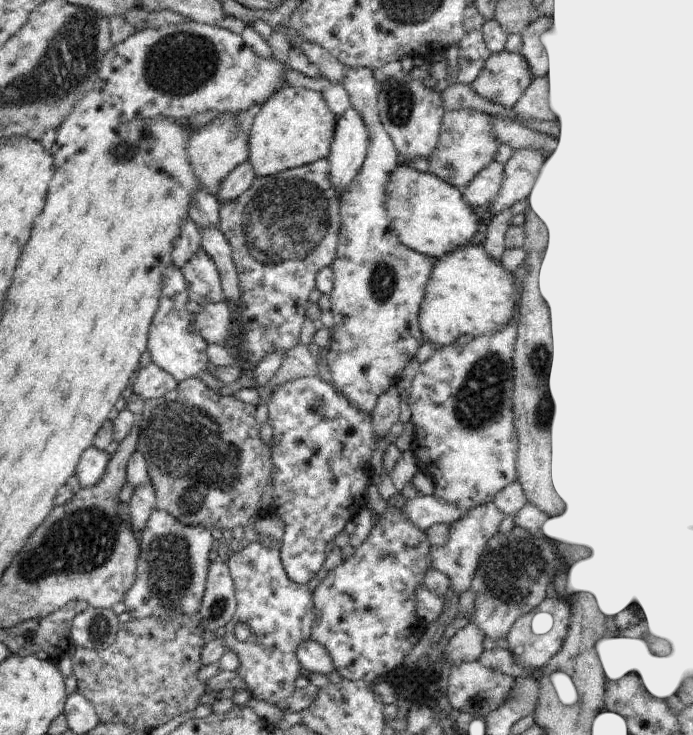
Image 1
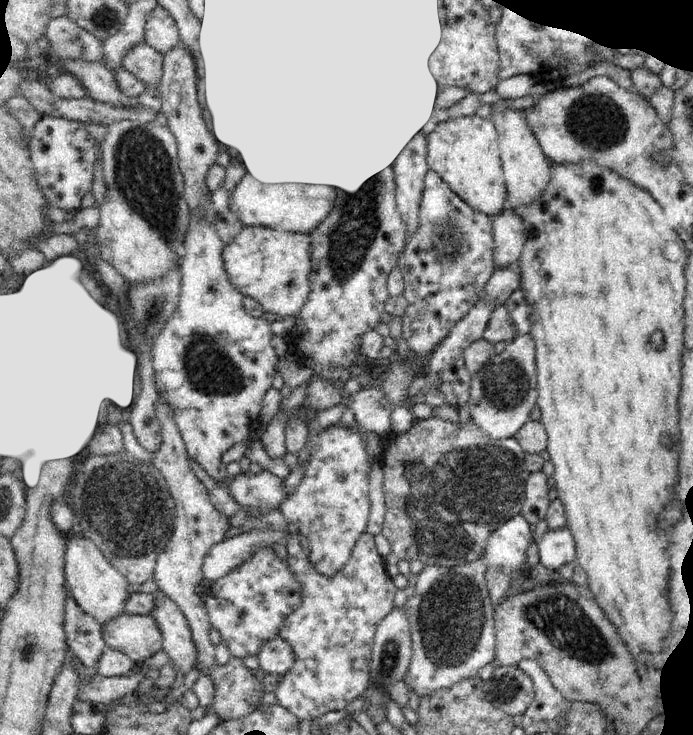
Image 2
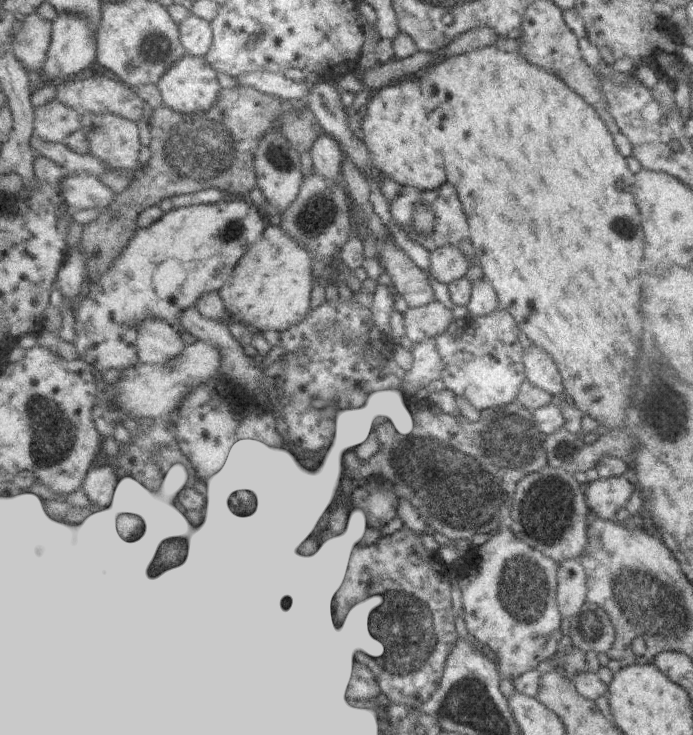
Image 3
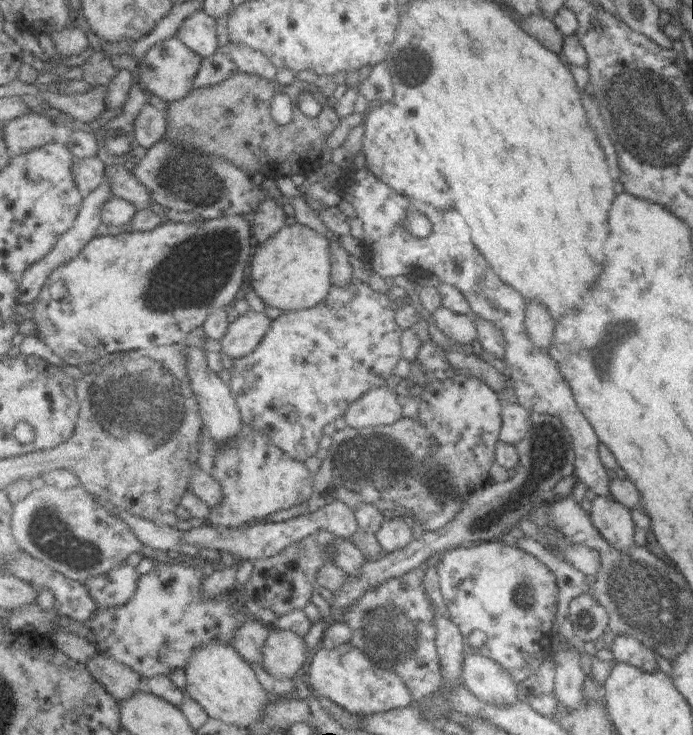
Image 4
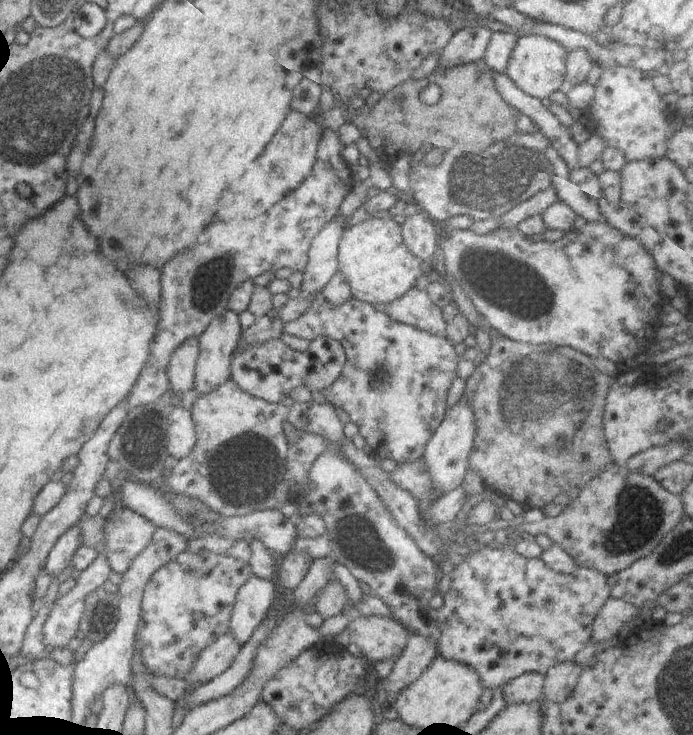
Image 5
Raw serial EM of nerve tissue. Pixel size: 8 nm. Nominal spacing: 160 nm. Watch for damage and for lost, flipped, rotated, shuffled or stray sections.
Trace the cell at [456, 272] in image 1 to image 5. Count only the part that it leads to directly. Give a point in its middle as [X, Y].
[377, 269]

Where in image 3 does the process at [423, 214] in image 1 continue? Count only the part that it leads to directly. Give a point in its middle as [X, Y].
[167, 269]

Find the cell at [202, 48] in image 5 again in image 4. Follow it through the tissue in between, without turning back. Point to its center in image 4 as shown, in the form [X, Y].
[501, 115]

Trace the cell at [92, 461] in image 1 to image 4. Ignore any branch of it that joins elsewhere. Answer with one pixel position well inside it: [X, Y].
[615, 521]

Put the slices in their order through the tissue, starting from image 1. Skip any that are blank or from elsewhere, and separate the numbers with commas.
1, 2, 3, 4, 5

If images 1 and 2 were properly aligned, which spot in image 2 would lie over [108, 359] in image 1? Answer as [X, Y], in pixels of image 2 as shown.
[576, 429]

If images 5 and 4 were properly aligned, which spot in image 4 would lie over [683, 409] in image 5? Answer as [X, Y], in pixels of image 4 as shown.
[0, 414]

